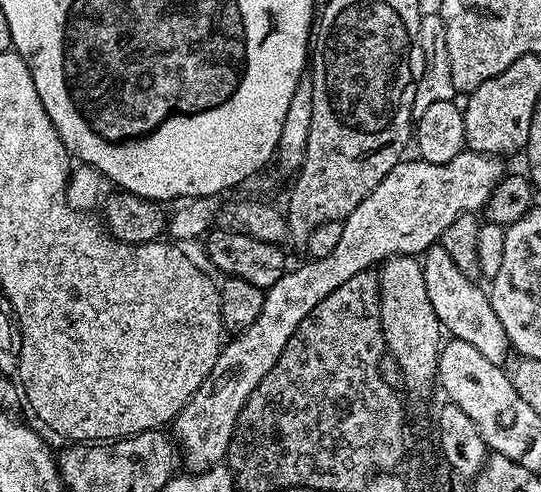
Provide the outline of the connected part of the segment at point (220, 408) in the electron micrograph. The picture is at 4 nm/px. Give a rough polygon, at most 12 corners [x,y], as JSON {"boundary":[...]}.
{"boundary":[[403,159],[331,255],[265,290],[171,422],[188,472],[226,460],[251,391],[351,275],[424,254],[507,173]]}

